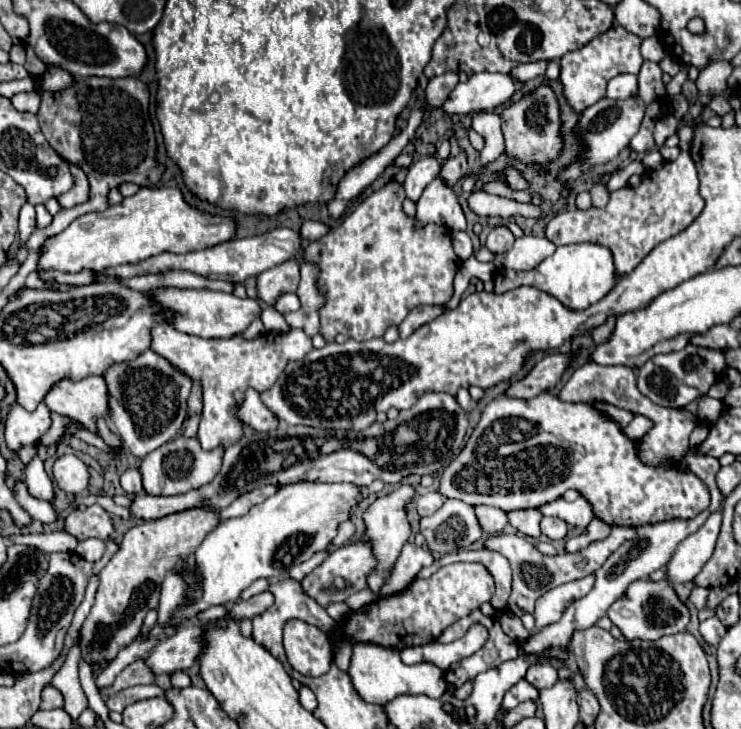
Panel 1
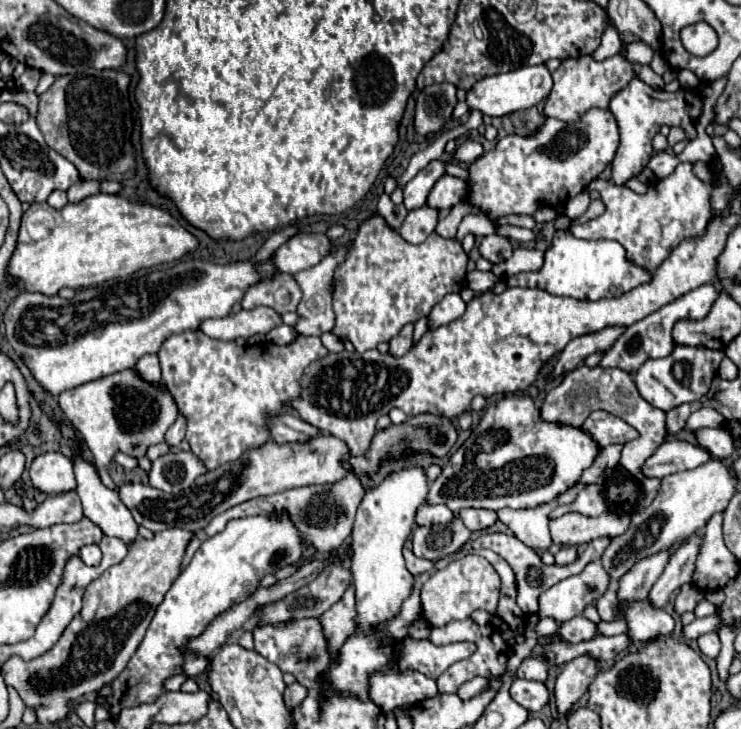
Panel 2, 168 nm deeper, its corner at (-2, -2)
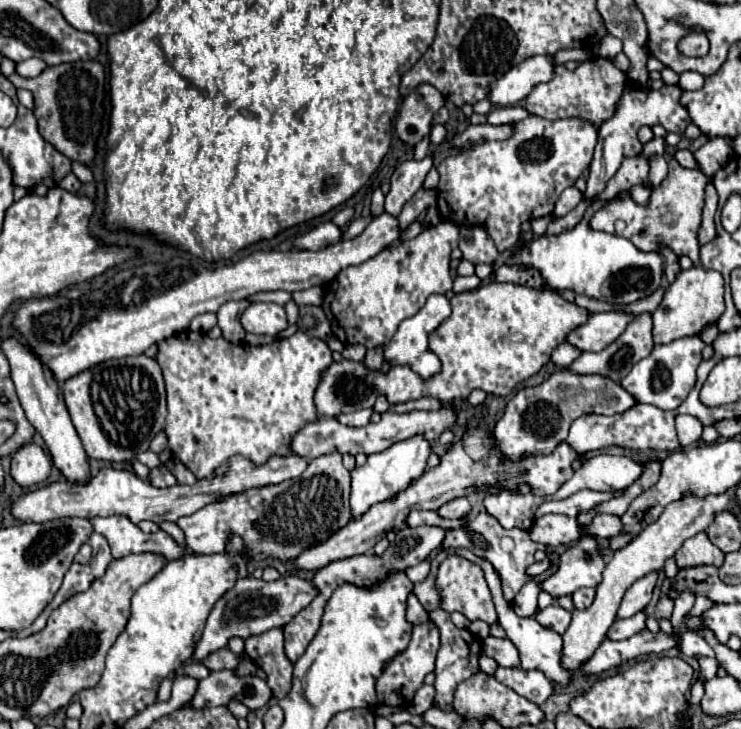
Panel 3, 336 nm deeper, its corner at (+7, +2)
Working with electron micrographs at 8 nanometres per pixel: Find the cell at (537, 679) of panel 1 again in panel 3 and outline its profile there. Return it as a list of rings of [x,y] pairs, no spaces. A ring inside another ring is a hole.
[[[494,636],[484,638],[482,654],[494,658],[498,662],[498,666],[504,666],[504,668],[516,668],[520,664],[518,650],[508,638],[494,638]]]

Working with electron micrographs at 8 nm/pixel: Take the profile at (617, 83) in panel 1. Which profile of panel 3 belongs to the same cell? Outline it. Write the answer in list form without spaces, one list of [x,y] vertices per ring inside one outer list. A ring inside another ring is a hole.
[[[664,85],[659,90],[638,90],[638,88],[626,88],[624,96],[618,104],[616,114],[606,120],[602,126],[598,126],[598,142],[602,146],[602,154],[594,152],[594,160],[590,164],[590,174],[586,180],[586,190],[582,192],[584,200],[594,200],[608,184],[608,180],[616,174],[620,168],[622,160],[628,156],[638,156],[642,152],[642,144],[638,142],[638,130],[642,126],[664,126],[666,132],[676,132],[682,134],[686,126],[690,124],[690,116],[686,108],[678,102],[680,98],[680,88],[678,85]]]

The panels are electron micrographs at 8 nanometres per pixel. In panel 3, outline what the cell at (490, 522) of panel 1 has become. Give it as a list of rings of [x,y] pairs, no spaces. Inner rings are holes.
[[[458,498],[458,500],[450,500],[446,504],[442,504],[442,508],[438,508],[436,512],[442,518],[462,518],[466,514],[470,514],[470,502],[466,498]]]

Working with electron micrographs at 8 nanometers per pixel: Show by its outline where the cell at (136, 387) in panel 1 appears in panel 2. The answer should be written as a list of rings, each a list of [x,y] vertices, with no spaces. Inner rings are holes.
[[[149,354],[149,356],[143,356],[135,368],[133,368],[143,380],[151,382],[151,384],[161,384],[163,378],[161,378],[161,368],[159,368],[159,358],[155,354]]]

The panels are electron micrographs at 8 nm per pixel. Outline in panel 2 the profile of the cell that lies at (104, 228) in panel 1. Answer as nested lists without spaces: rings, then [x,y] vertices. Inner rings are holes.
[[[101,192],[101,194],[95,194],[95,196],[81,200],[79,204],[67,204],[61,210],[53,210],[47,202],[35,204],[29,210],[33,210],[33,208],[49,210],[55,218],[55,228],[45,240],[33,240],[25,228],[25,222],[27,222],[27,214],[25,214],[21,230],[19,230],[17,248],[15,248],[11,262],[9,262],[9,268],[7,268],[7,272],[11,276],[15,276],[17,286],[21,290],[35,290],[35,292],[43,292],[47,296],[55,296],[63,286],[87,288],[87,286],[107,282],[113,278],[123,278],[123,276],[129,276],[141,268],[153,268],[153,266],[163,264],[163,262],[179,260],[185,254],[195,252],[199,248],[199,238],[193,236],[187,228],[183,228],[179,224],[179,220],[175,220],[175,216],[169,210],[153,206],[153,204],[133,202],[125,196],[111,196],[111,194]]]

